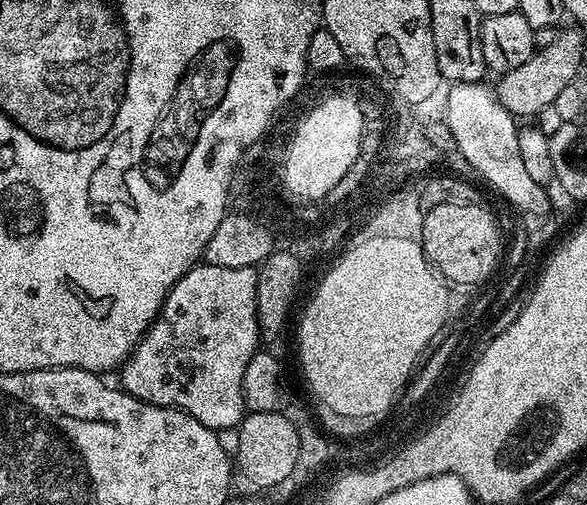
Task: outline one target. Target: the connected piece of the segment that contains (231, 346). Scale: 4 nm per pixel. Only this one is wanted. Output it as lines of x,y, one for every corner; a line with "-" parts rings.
197,264
187,270
182,280
170,288
164,307
119,371
122,389
143,402
174,406
194,416
198,424
206,424
206,428
217,432
239,427
246,413
242,376
246,376
246,364
258,353
256,345
262,342
256,315
256,272
255,266
220,268
207,264

